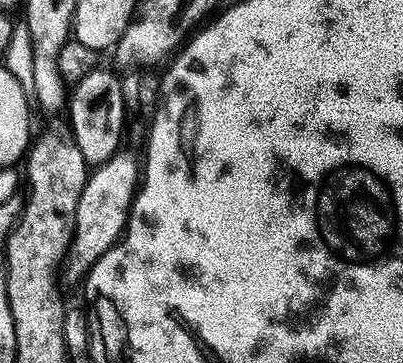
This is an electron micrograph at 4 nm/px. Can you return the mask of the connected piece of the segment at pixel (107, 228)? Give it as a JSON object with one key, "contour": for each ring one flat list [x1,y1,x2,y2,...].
{"contour":[[124,153,112,156,108,162,96,166,88,174,75,214,75,236,71,241,69,267,71,263,73,270,86,273,106,251,120,242,138,183,139,167]]}

